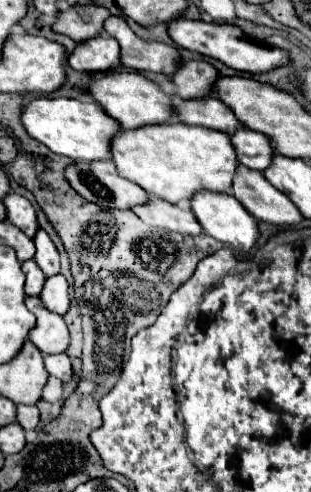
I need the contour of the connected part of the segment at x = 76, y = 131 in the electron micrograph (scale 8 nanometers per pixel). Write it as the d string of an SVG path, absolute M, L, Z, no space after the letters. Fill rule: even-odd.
M39 98L23 108L23 126L51 152L63 154L71 160L111 160L113 136L121 132L117 124L97 102L79 102L73 98Z

